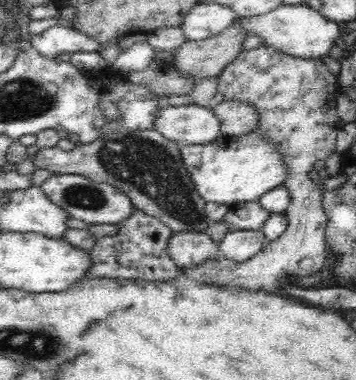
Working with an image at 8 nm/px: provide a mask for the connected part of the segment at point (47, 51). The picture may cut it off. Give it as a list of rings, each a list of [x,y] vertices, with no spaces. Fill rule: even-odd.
[[[54,26],[44,33],[24,36],[33,41],[36,51],[44,55],[46,59],[54,59],[62,53],[72,54],[76,51],[99,53],[104,48],[103,45],[100,46],[100,43],[96,43],[92,36],[74,31],[70,27]]]

